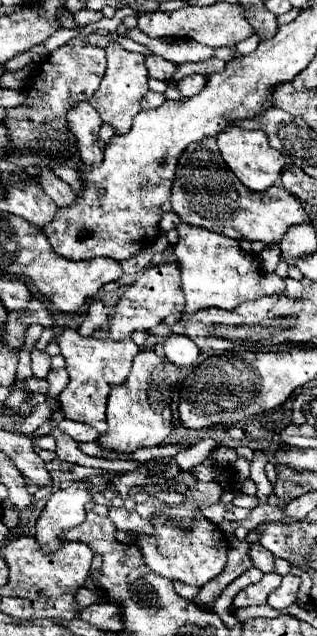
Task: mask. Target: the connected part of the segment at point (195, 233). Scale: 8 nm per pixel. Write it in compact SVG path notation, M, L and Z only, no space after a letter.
M187 223L177 225L179 241L175 245L175 257L181 267L181 287L185 293L185 313L195 313L209 307L235 309L245 301L253 301L265 295L259 287L259 261L255 255L239 249L239 241L225 235L211 233Z

